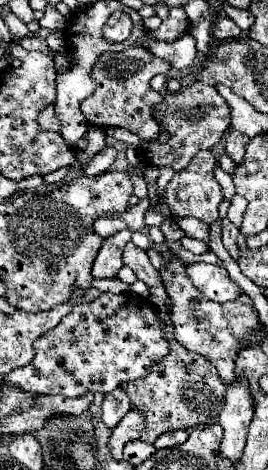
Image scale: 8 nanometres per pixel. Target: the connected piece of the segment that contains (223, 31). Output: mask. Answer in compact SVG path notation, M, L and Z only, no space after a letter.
M221 17L213 23L213 35L219 39L219 41L227 41L227 39L237 39L241 37L241 29L227 17Z

